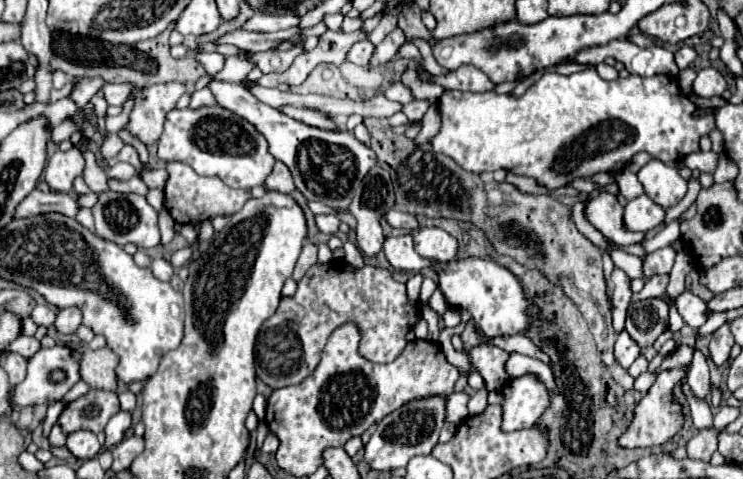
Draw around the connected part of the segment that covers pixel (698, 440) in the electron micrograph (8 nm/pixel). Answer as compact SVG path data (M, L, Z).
M711 428L711 430L699 430L699 432L687 442L687 458L709 462L711 454L717 450L715 434L719 434L719 430L715 430L715 428Z

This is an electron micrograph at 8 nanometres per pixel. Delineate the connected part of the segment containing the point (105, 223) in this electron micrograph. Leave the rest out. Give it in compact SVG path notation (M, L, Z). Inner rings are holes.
M101 192L97 204L91 208L95 218L95 232L103 240L115 242L119 246L135 244L137 248L153 248L159 244L159 226L157 212L147 204L145 196L139 194L119 194L119 192Z

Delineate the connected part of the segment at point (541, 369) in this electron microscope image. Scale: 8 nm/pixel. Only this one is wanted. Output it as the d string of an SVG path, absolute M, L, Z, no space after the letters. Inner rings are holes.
M511 354L505 362L505 372L509 378L517 378L517 376L523 376L525 372L535 372L541 376L543 384L549 388L549 396L555 396L557 394L557 384L555 384L555 378L553 378L553 372L547 364L543 364L541 360L533 360L529 356L523 356L523 354Z

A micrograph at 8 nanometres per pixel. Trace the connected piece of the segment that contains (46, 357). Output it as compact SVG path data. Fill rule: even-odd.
M69 346L41 348L27 364L27 378L13 388L11 404L33 406L33 404L49 404L61 400L79 380L81 380L79 360L73 358L73 350Z

